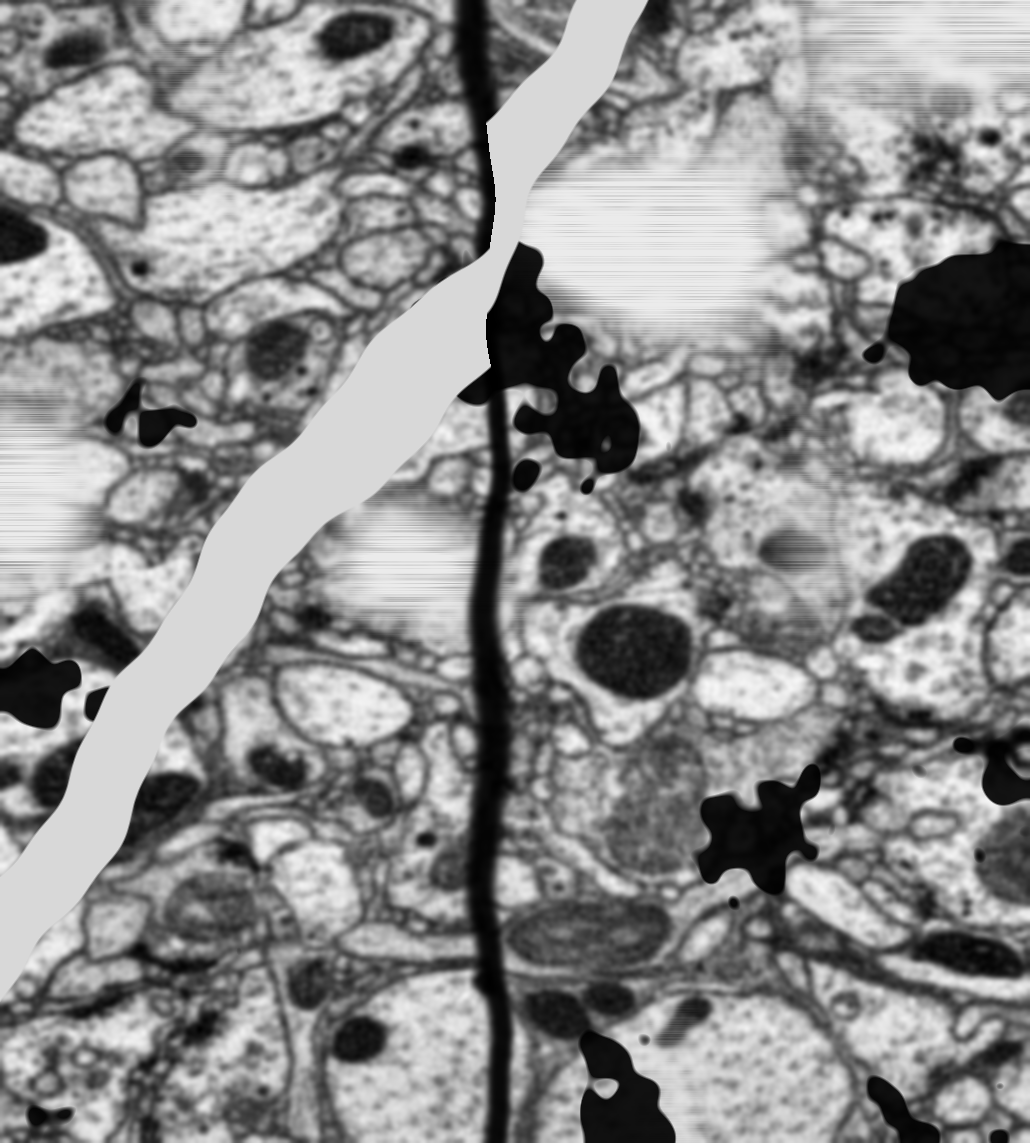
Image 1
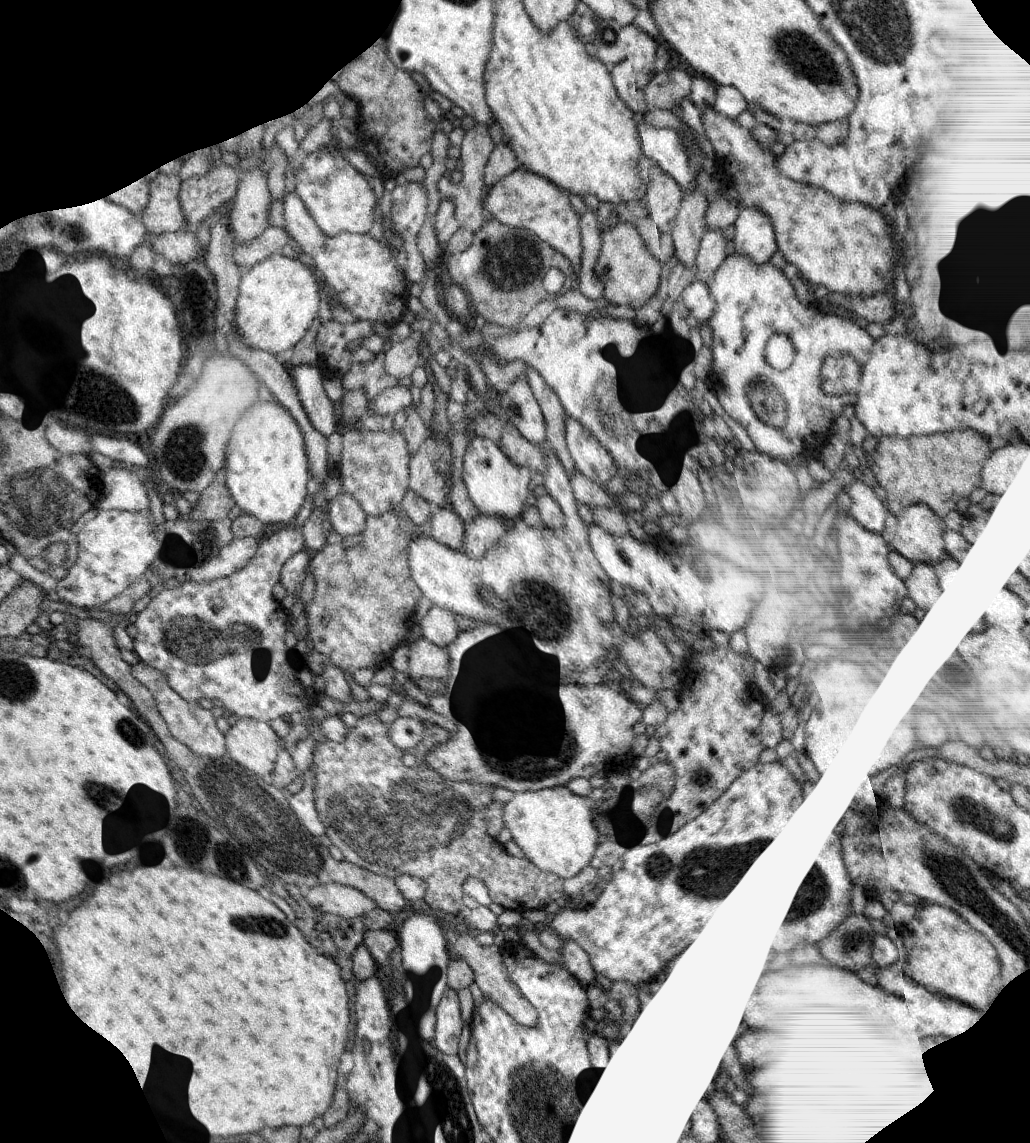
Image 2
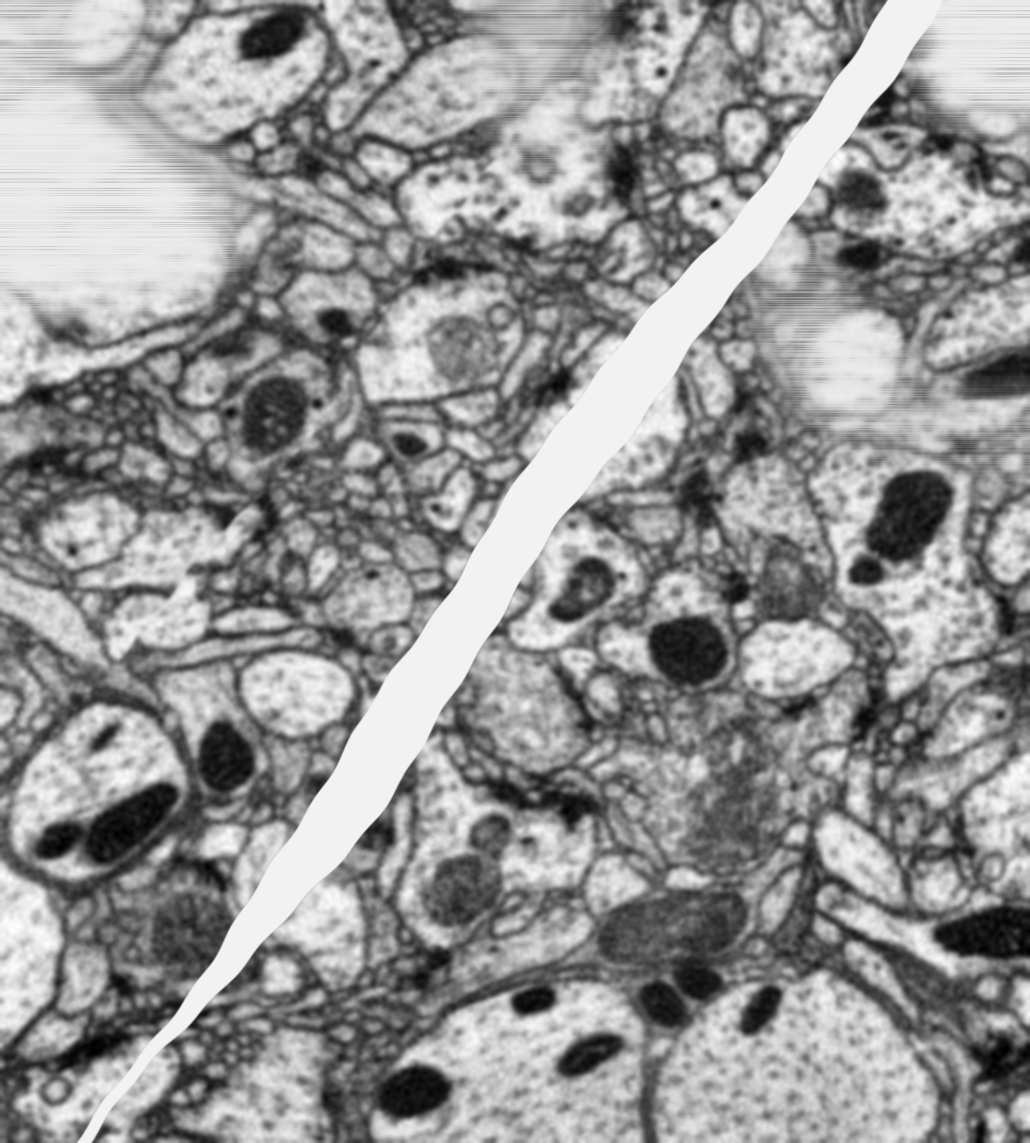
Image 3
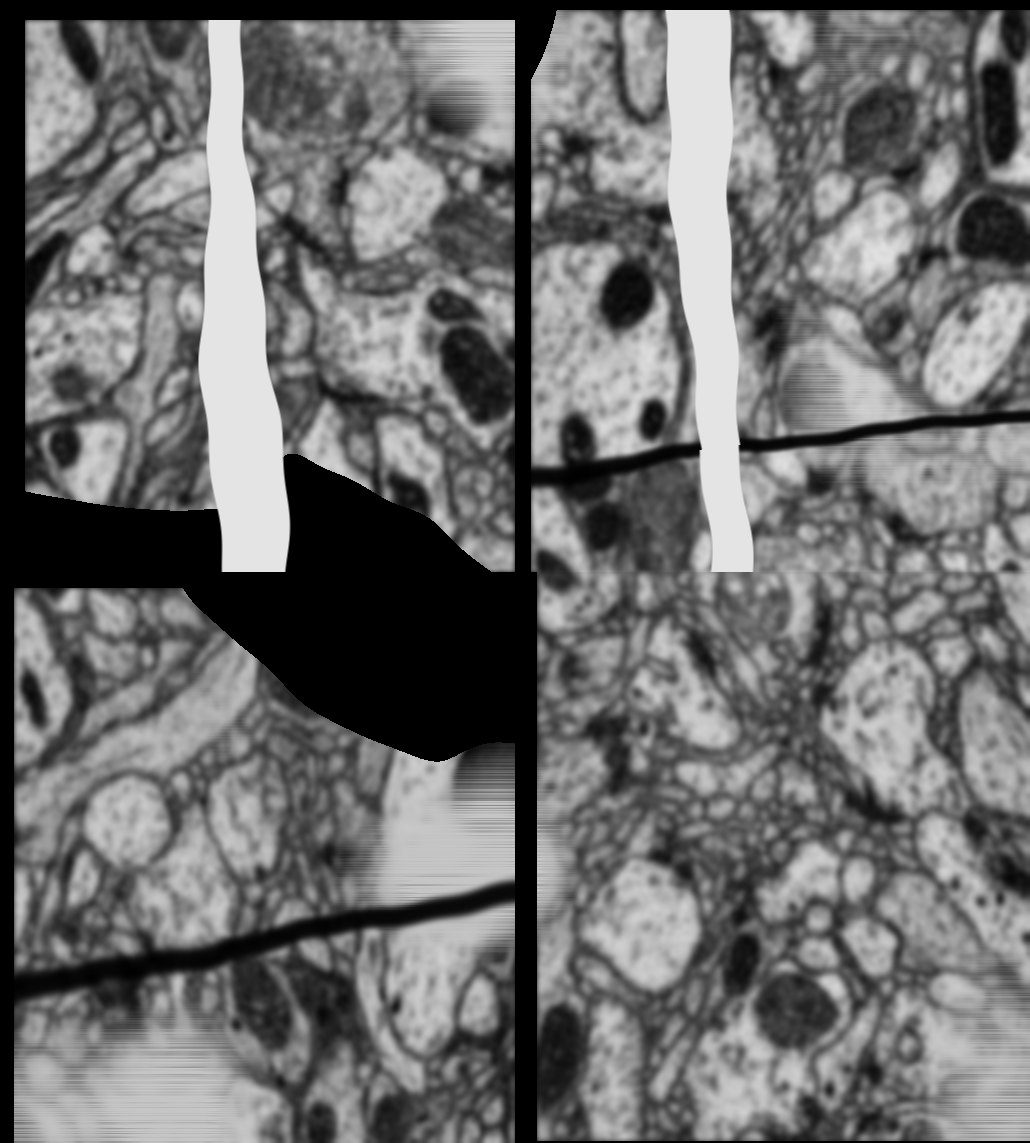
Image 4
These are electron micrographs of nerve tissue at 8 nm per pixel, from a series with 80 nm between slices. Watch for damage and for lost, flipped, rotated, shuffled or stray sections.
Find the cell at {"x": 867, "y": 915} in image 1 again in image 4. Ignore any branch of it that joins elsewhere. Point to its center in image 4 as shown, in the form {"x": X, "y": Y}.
{"x": 195, "y": 171}

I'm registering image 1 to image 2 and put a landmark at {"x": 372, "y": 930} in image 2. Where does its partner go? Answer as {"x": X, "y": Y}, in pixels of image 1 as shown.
{"x": 758, "y": 918}

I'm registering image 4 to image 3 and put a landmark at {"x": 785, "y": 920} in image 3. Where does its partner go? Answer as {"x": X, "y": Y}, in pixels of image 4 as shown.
{"x": 145, "y": 100}

